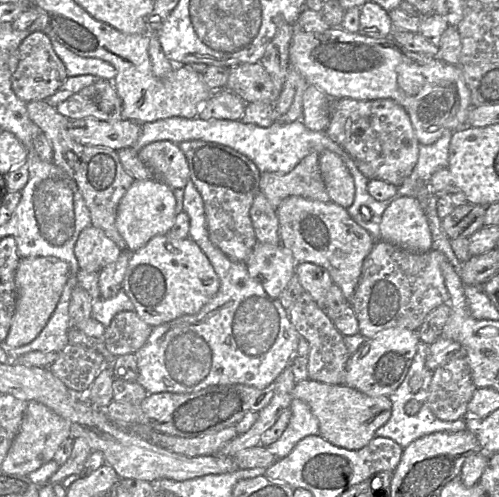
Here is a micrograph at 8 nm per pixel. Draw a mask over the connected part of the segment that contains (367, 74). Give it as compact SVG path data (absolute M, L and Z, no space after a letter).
M293 24L293 35L289 47L290 66L307 81L321 89L331 99L352 98L356 100L392 99L408 113L414 134L421 145L436 142L445 131L456 131L467 127L470 109L473 107L471 93L458 65L443 61L438 56L412 52L395 42L391 37L371 38L351 33L342 27L331 27L321 32L306 32Z

